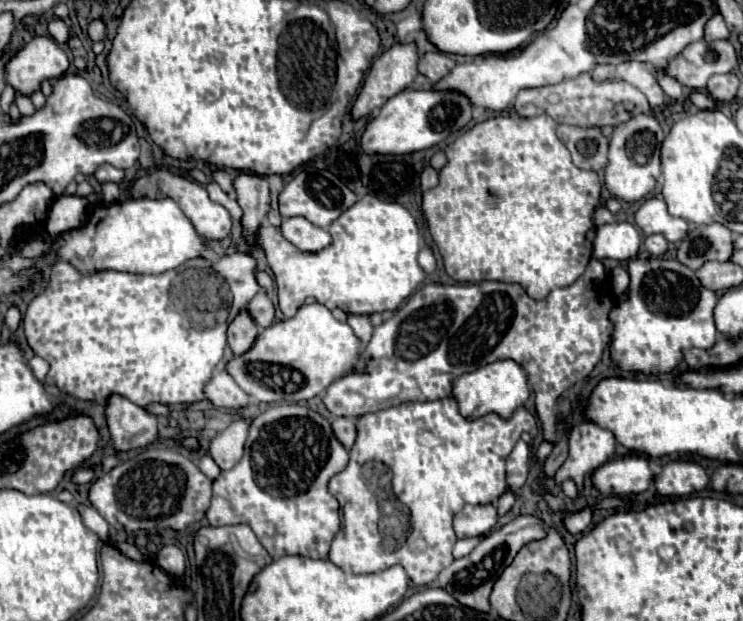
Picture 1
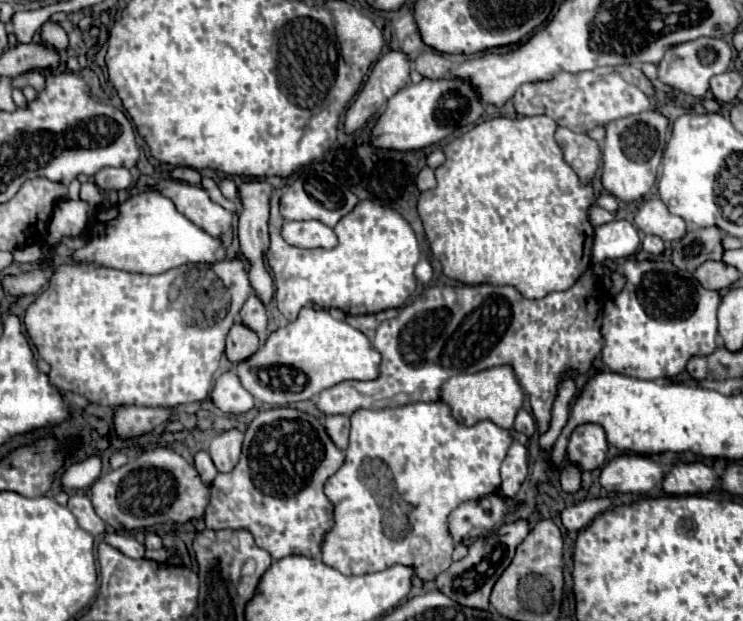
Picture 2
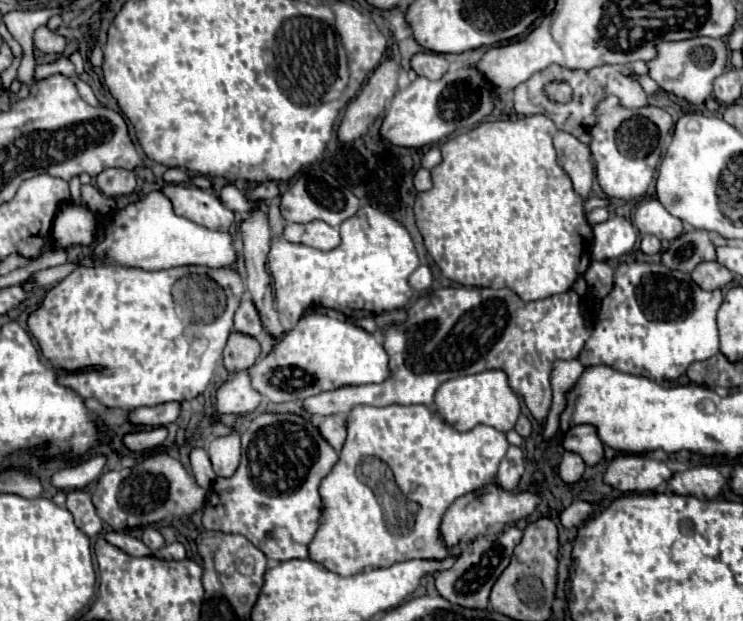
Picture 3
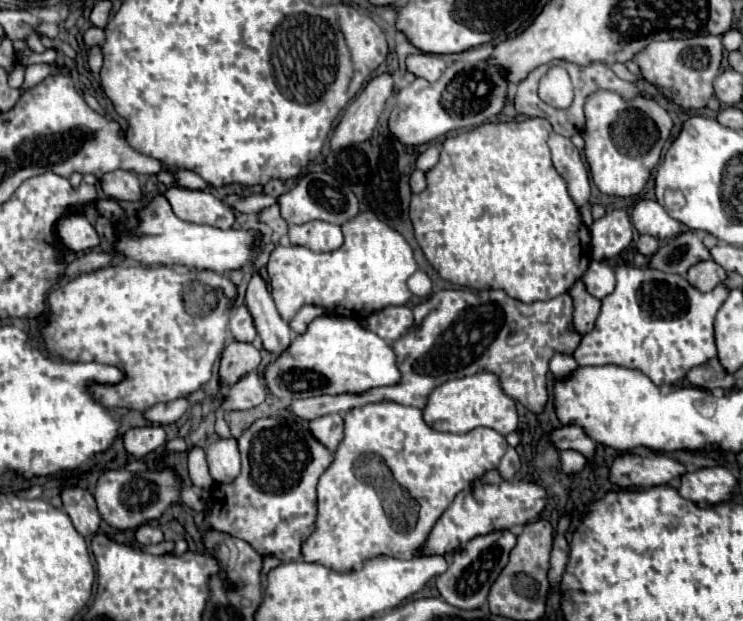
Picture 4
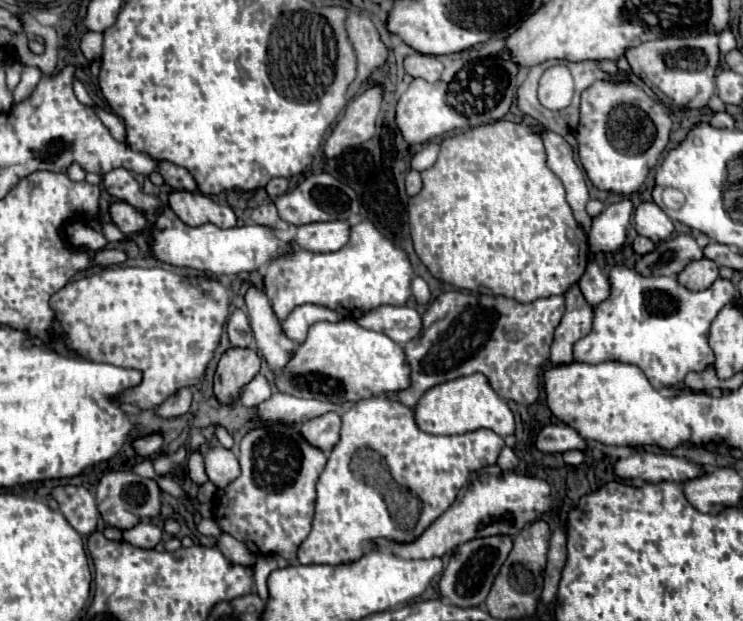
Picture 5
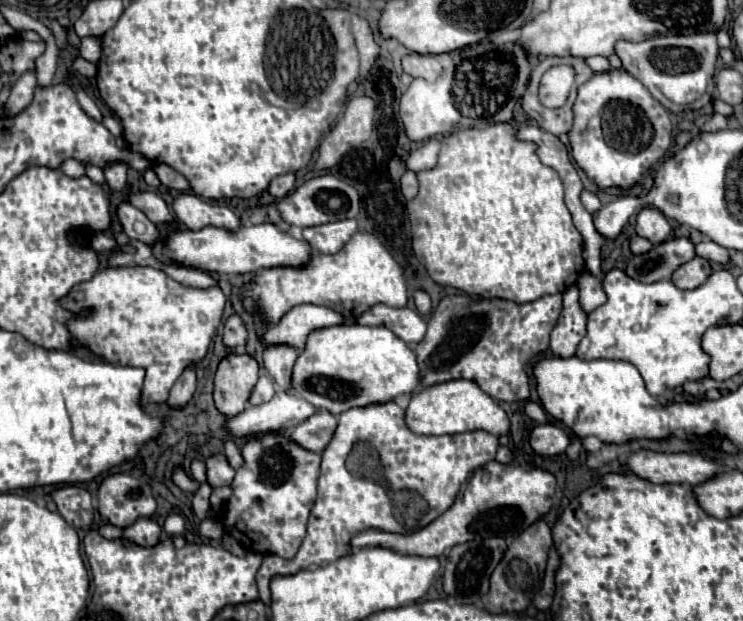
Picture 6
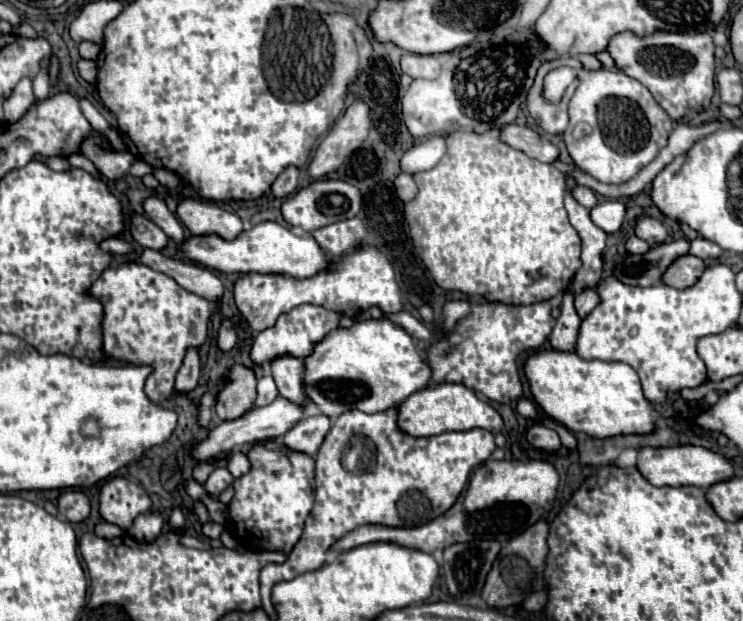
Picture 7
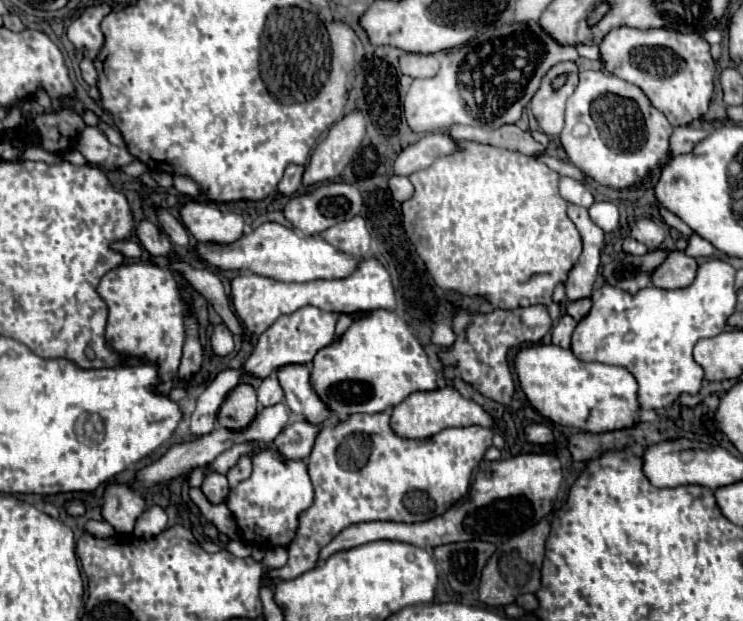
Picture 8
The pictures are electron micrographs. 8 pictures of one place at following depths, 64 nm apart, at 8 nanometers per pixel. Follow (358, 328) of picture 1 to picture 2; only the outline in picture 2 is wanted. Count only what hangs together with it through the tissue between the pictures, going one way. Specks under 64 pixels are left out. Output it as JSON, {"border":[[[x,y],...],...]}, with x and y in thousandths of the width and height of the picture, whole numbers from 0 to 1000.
{"border":[[[493,506],[493,509],[468,509],[466,519],[482,531],[487,531],[493,541],[503,541],[506,538],[506,528],[509,528],[509,519],[501,506]]]}

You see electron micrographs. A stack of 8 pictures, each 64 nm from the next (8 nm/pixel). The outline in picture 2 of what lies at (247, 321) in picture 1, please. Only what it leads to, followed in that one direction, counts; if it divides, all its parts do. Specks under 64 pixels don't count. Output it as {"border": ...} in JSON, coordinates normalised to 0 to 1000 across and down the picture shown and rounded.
{"border":[[[326,522],[312,525],[304,544],[304,576],[310,583],[334,580],[334,573],[339,573],[347,560],[350,560],[350,548],[339,531],[334,531]]]}

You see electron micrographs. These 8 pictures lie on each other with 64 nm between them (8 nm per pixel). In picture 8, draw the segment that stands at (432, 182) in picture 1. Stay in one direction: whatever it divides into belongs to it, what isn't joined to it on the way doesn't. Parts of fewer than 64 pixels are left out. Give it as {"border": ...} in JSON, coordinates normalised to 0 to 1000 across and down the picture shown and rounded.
{"border":[[[528,283],[528,287],[522,290],[522,303],[525,303],[525,309],[528,309],[528,319],[536,322],[536,325],[549,322],[549,319],[555,316],[555,309],[557,309],[552,290],[544,287],[544,283]]]}

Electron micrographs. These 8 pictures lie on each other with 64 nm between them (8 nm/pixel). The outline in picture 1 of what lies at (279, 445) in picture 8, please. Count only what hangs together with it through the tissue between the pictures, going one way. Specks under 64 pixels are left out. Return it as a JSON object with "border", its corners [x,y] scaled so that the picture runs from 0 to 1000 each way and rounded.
{"border":[[[452,673],[447,676],[447,696],[452,702],[452,709],[458,709],[458,715],[471,725],[476,715],[476,702],[479,702],[479,689],[476,689],[479,676],[476,673]]]}

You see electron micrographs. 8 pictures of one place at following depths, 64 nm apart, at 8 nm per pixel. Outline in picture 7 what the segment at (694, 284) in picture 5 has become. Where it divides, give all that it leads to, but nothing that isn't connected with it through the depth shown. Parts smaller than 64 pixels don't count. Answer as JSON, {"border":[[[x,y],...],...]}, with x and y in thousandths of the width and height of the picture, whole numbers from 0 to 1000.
{"border":[[[921,409],[921,412],[913,412],[894,438],[891,444],[891,454],[896,461],[904,461],[904,464],[926,464],[931,461],[942,441],[948,438],[948,422],[937,412],[929,412],[929,409]]]}

